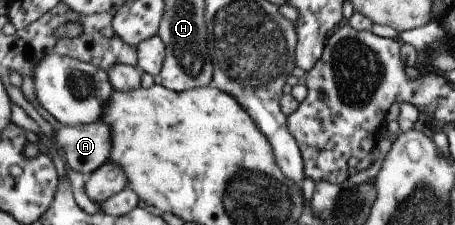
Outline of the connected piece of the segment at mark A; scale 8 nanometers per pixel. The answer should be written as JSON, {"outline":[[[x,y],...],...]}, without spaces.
{"outline":[[[97,120],[90,124],[63,126],[57,131],[53,129],[53,132],[69,167],[81,172],[84,177],[109,158],[110,127],[105,122]]]}

